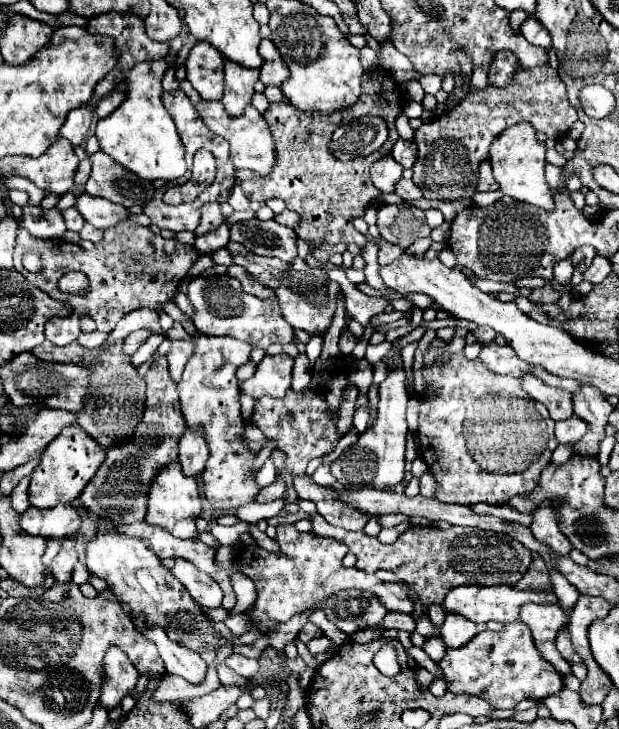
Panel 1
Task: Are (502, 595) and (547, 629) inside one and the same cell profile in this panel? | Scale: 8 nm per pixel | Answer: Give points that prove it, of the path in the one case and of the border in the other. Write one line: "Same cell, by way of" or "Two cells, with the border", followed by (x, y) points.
Two cells, with the border (519, 621), (519, 613), (521, 612), (521, 607), (524, 604), (536, 603), (558, 605)

